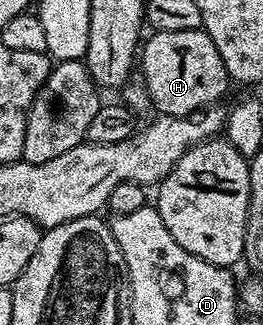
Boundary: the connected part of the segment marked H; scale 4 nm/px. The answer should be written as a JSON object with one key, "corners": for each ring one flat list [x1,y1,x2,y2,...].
{"corners":[[204,29,191,32,153,32,144,39,139,50,139,70,143,77,143,85,148,94,148,101,152,109,157,109,158,115,170,114,180,118,188,118,206,108,220,103,225,89,231,86,231,79,227,68,223,68,223,60,215,49,211,36]]}

